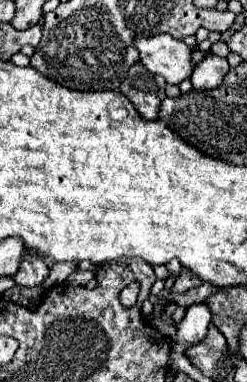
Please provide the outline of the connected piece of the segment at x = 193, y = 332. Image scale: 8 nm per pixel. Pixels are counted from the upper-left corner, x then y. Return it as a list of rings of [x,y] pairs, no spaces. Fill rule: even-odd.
[[[194,304],[186,310],[184,318],[180,320],[178,328],[176,328],[176,336],[174,342],[176,346],[172,346],[174,352],[178,354],[186,354],[186,350],[198,342],[204,340],[208,326],[212,321],[210,308],[206,304]]]

